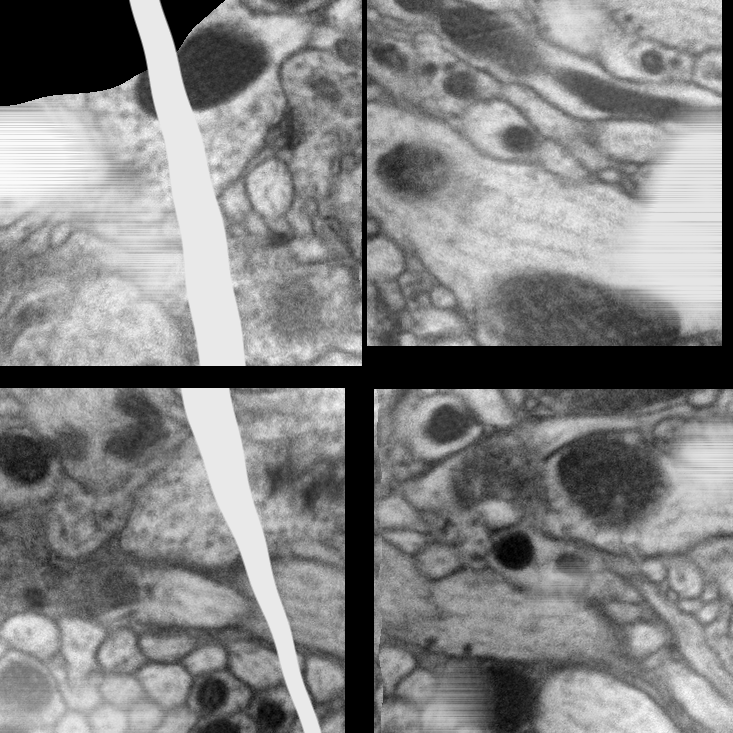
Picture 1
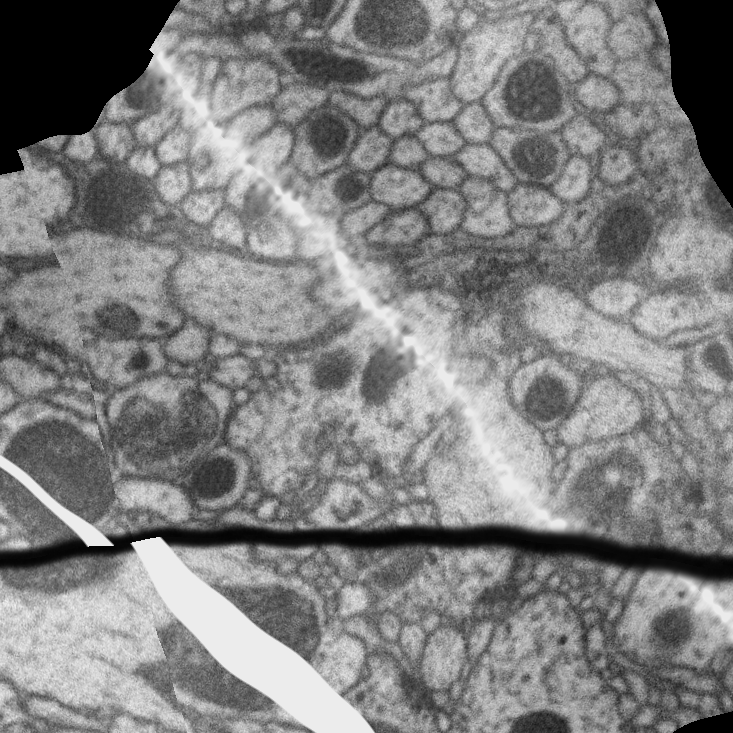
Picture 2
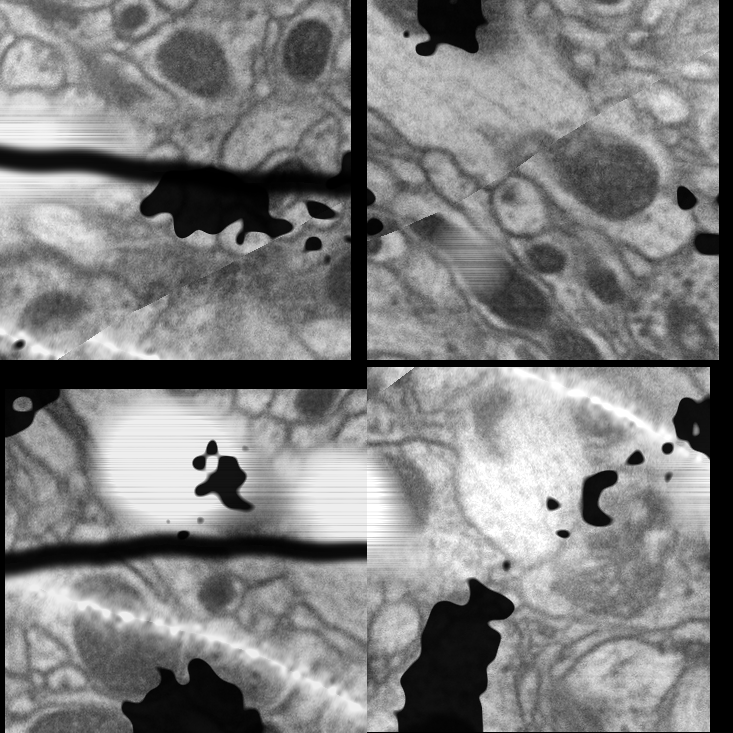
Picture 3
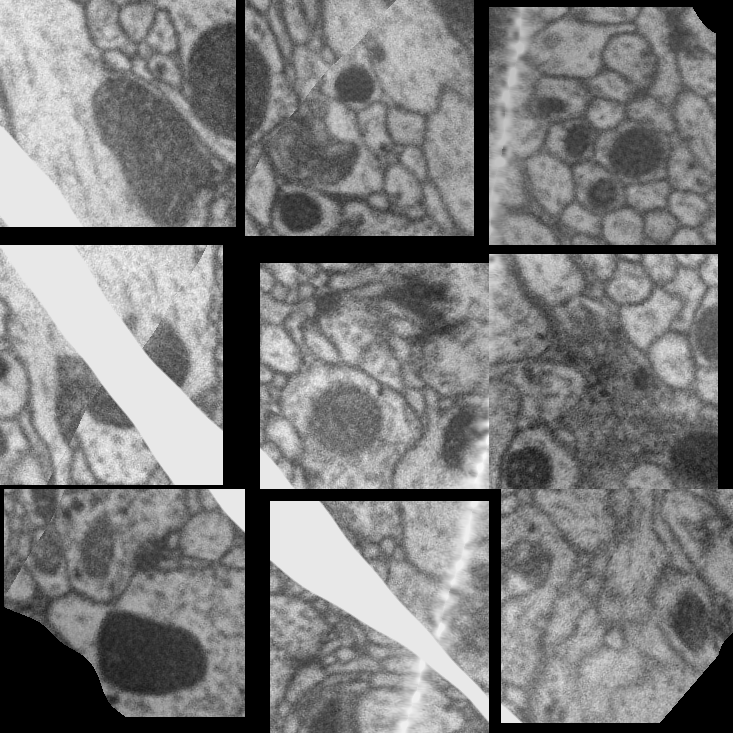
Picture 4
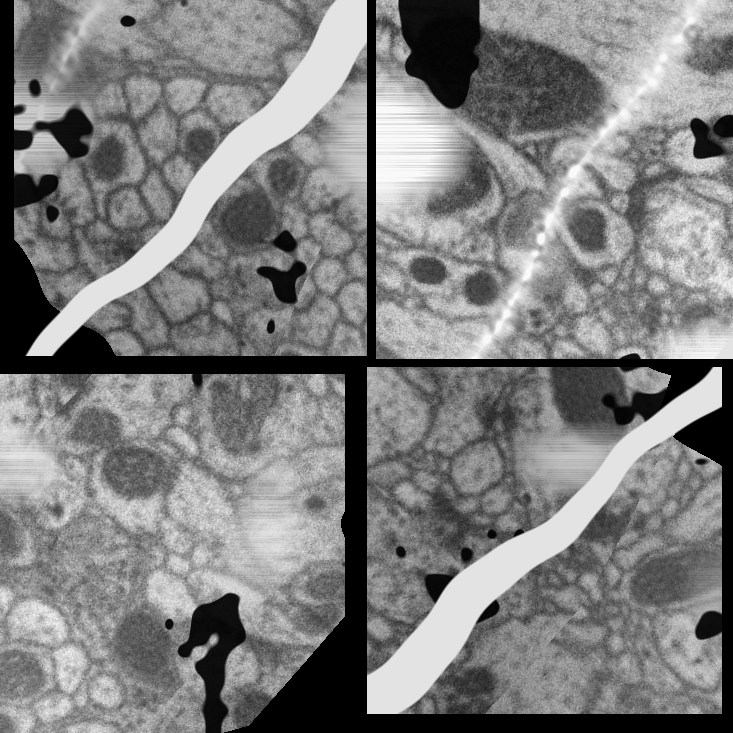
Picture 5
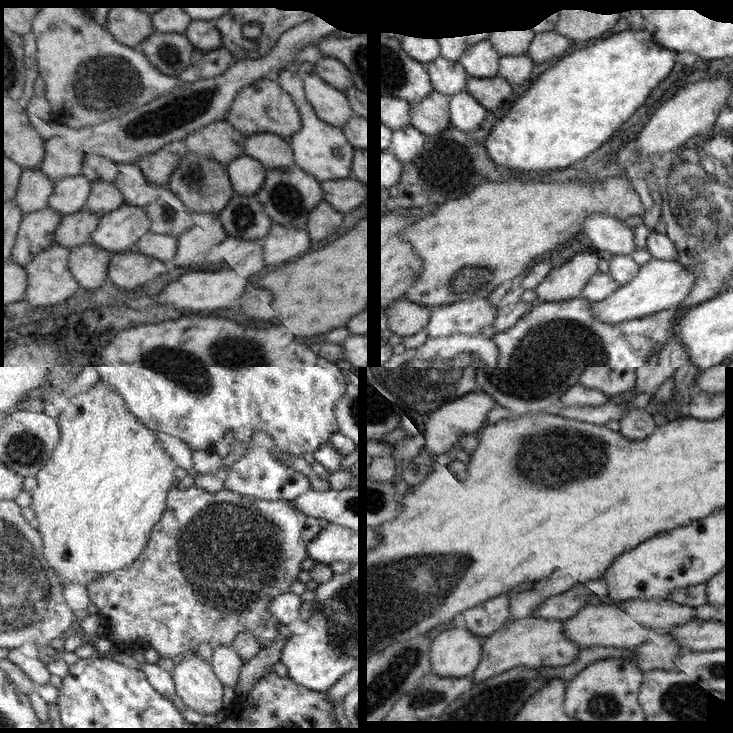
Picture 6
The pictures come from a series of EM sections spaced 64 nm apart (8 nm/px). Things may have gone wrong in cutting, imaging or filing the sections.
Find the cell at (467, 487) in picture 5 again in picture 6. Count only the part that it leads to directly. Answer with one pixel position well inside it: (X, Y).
(195, 684)

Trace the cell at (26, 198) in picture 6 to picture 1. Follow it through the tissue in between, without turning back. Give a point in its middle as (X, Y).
(72, 730)

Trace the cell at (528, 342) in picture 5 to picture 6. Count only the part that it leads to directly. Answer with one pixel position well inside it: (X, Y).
(406, 319)

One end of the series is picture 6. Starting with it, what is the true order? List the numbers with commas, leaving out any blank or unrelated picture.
6, 2, 3, 4, 1, 5

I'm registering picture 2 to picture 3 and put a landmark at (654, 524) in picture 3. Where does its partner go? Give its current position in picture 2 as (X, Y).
(636, 481)

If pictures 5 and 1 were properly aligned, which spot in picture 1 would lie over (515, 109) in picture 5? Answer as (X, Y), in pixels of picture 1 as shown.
(553, 341)

